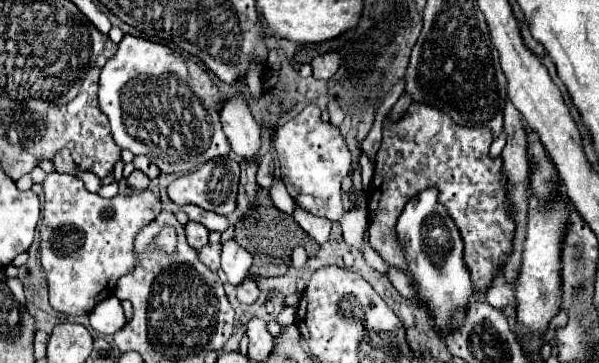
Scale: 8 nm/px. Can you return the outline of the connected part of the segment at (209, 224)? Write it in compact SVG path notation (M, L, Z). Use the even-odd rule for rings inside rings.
M185 205L183 211L189 215L189 219L205 225L209 231L227 231L229 227L229 219L225 215L217 215L217 213L211 213L211 211L203 211L199 207L193 207L193 205Z

